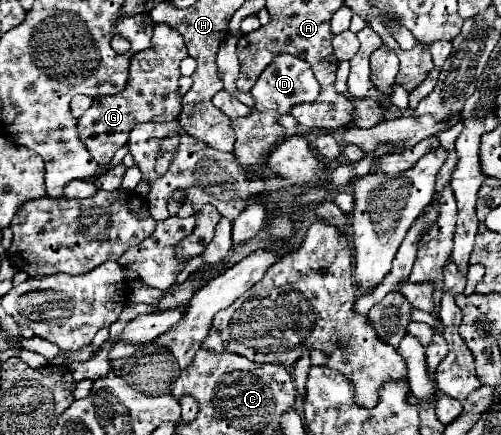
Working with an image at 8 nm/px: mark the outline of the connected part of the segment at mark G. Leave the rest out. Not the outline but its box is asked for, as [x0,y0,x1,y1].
[78,23,188,167]

